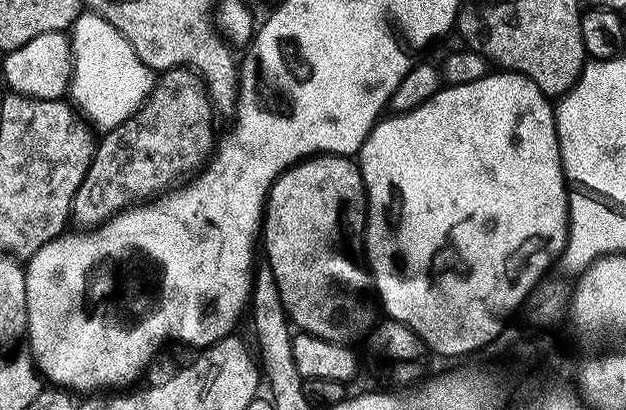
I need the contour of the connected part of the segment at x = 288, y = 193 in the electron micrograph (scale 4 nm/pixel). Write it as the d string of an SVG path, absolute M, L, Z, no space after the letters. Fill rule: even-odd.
M331 154L310 156L287 168L272 184L264 209L262 252L268 255L266 266L274 274L284 313L299 331L349 346L355 345L355 340L363 341L372 331L374 319L368 309L370 268L364 253L367 227L368 195L355 159Z

